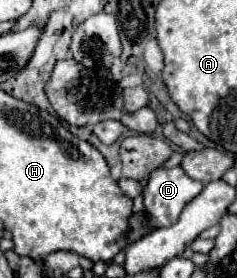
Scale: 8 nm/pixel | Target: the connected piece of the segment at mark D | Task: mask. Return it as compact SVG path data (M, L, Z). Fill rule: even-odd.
M158 167L150 173L148 185L144 187L144 209L150 219L150 227L168 227L178 221L180 211L190 203L200 191L202 183L190 179L184 169Z

